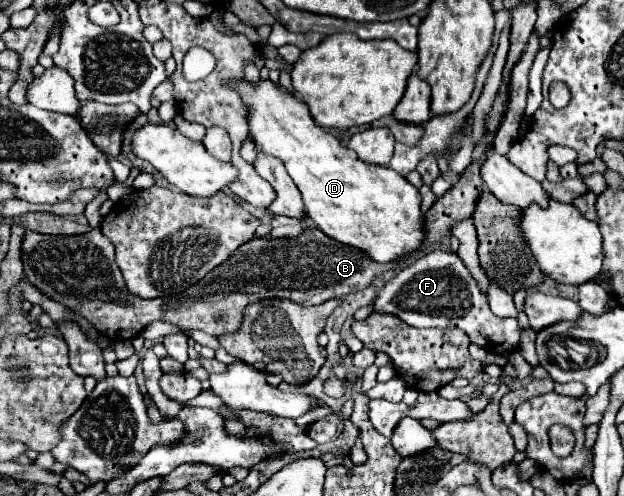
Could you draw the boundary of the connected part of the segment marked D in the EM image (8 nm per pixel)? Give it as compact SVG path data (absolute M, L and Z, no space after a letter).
M232 79L226 81L228 87L240 93L244 107L246 107L246 119L248 119L248 135L254 141L256 149L260 153L272 155L280 159L300 189L304 197L304 207L308 217L316 223L320 231L330 235L332 239L358 247L366 251L374 261L388 263L394 261L414 249L420 247L424 233L422 233L422 213L420 213L420 193L414 185L406 181L400 173L394 173L394 169L384 165L372 165L358 159L358 155L352 153L352 149L344 147L332 133L324 131L320 125L316 125L306 109L306 105L280 87L278 83L272 83L270 79L260 79L258 83L252 83L248 79Z

